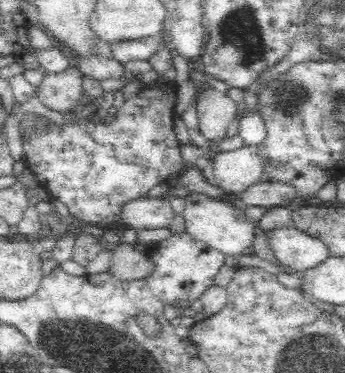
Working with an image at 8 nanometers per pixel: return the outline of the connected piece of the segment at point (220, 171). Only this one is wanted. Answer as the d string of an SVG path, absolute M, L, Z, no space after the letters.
M252 146L219 151L214 163L214 182L226 190L240 192L261 180L263 165Z

